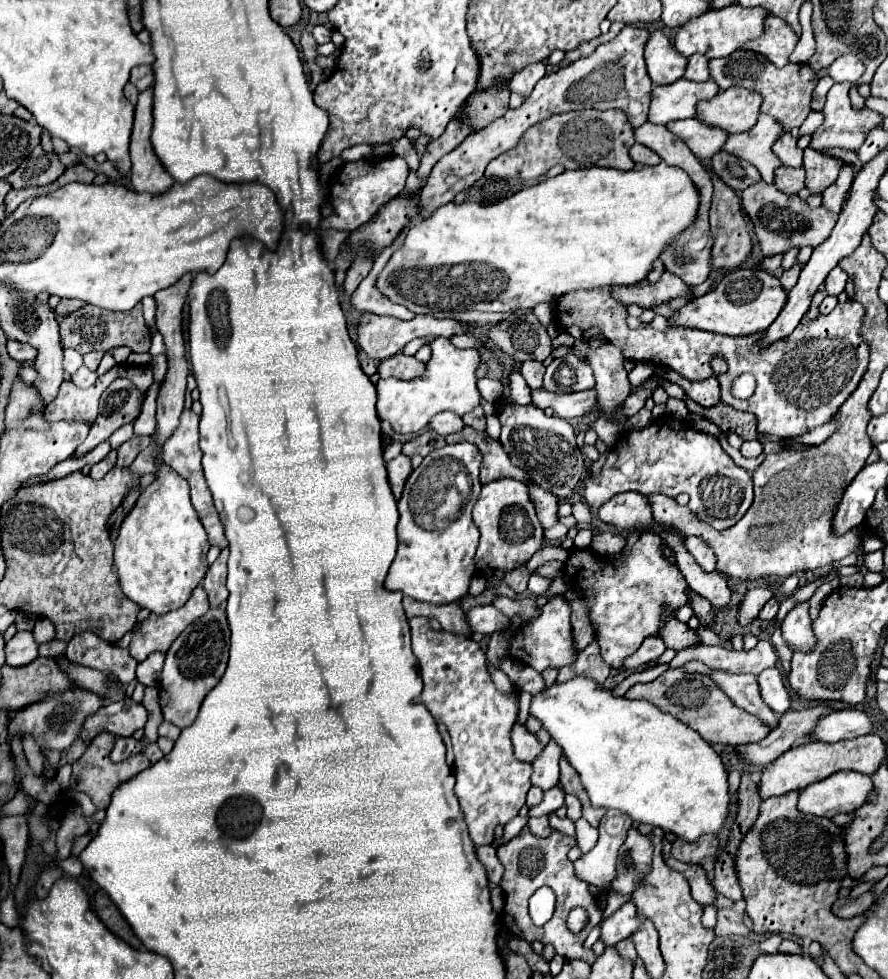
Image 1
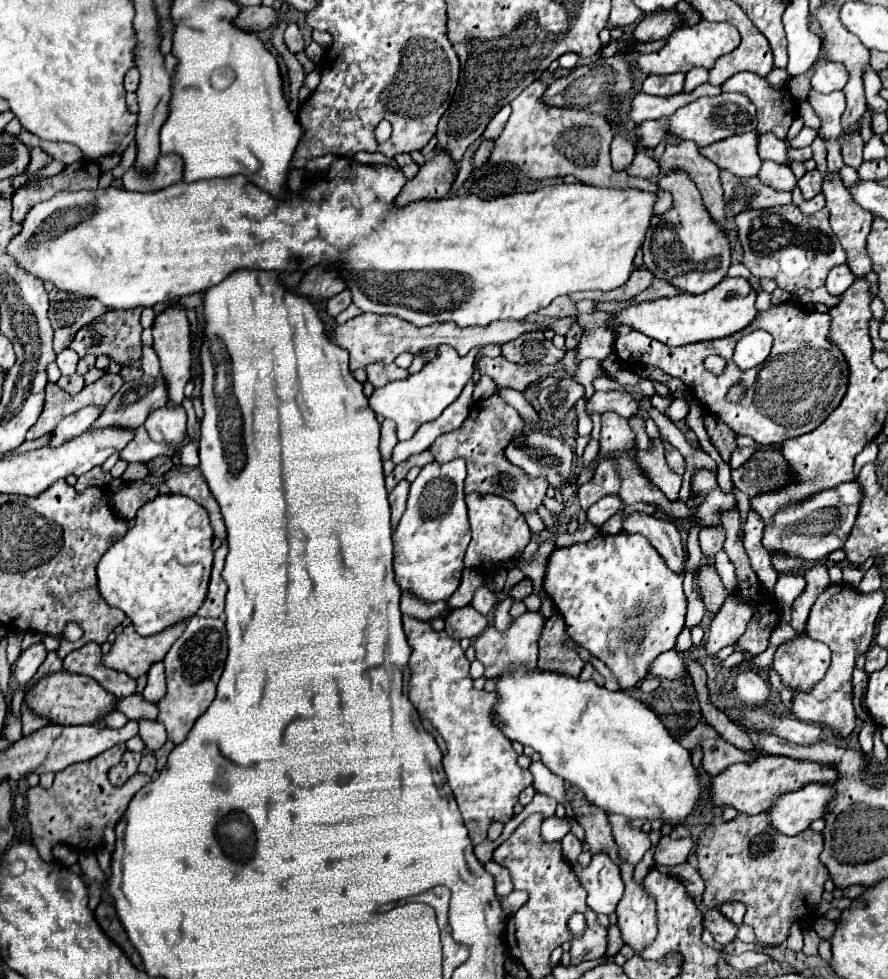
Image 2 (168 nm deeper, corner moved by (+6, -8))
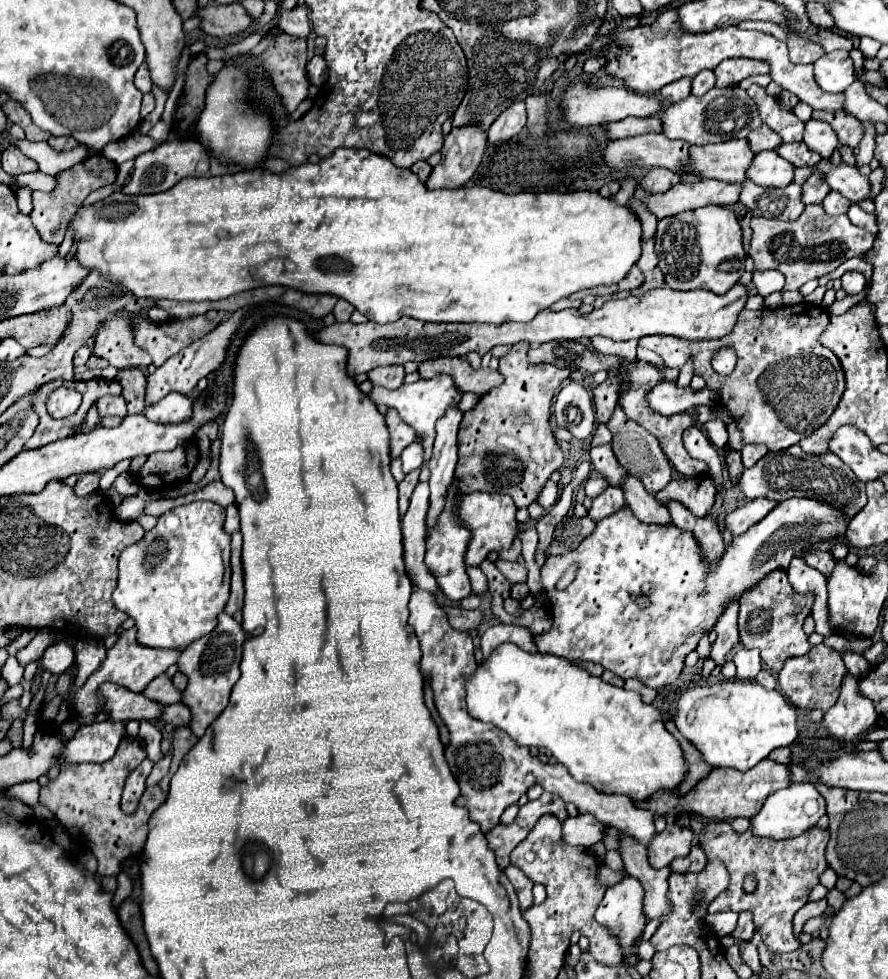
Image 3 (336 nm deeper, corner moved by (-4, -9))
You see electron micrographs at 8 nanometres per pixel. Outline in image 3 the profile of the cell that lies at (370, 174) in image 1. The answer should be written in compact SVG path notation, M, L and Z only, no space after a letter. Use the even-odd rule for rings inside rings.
M336 149L320 163L304 163L290 167L284 173L270 173L264 169L240 171L222 177L196 177L182 179L172 189L156 195L124 195L112 193L108 199L98 201L86 209L80 209L70 221L74 239L78 239L76 257L84 267L100 271L106 279L126 285L136 297L174 299L174 301L218 301L242 291L250 291L262 285L292 287L302 293L334 295L354 305L362 315L374 323L390 323L400 317L412 317L432 323L508 323L508 321L532 321L538 311L548 309L562 297L574 291L590 289L598 285L612 285L622 281L630 267L640 257L642 229L640 221L628 207L622 207L600 193L576 191L576 193L514 193L506 195L488 187L458 187L458 189L428 189L414 177L410 169L396 167L388 157L380 157L368 149Z

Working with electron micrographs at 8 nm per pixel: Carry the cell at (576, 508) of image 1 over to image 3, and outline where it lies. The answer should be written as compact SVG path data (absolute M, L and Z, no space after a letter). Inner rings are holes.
M546 481L546 485L542 487L542 491L538 493L538 503L544 507L544 509L550 509L554 503L556 503L556 499L558 499L558 487L556 487L556 483L552 483L552 481Z

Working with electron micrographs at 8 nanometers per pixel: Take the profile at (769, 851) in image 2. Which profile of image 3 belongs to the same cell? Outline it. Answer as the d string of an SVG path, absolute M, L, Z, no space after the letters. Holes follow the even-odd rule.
M706 821L698 835L700 847L704 849L708 859L724 861L732 877L730 889L726 889L726 893L718 895L708 905L708 913L750 911L754 915L756 931L762 935L762 941L768 945L770 951L784 953L798 949L801 944L793 935L792 917L800 907L806 905L812 887L818 885L818 877L828 867L824 859L828 837L828 829L820 829L818 825L814 825L798 837L774 841L768 837L754 837L750 831L738 835L728 821ZM746 875L756 875L758 879L758 887L754 893L742 891L742 881Z

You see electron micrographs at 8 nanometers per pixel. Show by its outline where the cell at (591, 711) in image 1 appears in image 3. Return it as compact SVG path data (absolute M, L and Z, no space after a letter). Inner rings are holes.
M502 643L498 645L498 649L494 649L490 653L488 659L484 659L478 669L474 671L474 675L466 681L466 705L468 705L468 715L472 715L474 719L478 721L486 721L486 723L492 723L496 725L498 729L506 731L518 745L524 745L524 747L538 747L538 749L548 749L562 765L568 767L570 775L576 779L576 781L582 781L582 783L590 783L594 785L598 791L602 793L622 793L630 799L646 799L646 797L652 797L656 791L660 789L670 789L674 791L680 783L680 779L684 777L686 773L686 761L682 761L682 751L680 751L680 745L678 741L666 731L662 719L660 719L660 711L652 705L646 705L640 695L636 691L626 691L626 689L620 689L620 687L614 687L610 683L604 683L600 677L594 677L590 675L588 671L584 671L582 667L562 659L562 657L556 657L556 655L544 655L544 653L526 653L518 647L514 647L512 643Z

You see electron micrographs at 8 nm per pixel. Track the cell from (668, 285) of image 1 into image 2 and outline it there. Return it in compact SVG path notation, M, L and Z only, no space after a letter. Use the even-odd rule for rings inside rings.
M634 270L632 276L630 276L630 280L628 280L628 284L624 284L624 288L616 288L612 292L576 292L570 298L574 302L580 302L584 298L590 298L594 302L610 302L610 300L622 302L622 300L632 300L640 292L644 292L646 288L650 288L652 280L654 280L654 274L650 270Z

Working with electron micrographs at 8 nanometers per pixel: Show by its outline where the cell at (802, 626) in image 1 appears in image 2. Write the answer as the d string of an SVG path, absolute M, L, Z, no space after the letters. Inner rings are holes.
M800 634L778 646L774 654L774 670L792 690L808 690L822 680L830 664L830 648L824 642Z

